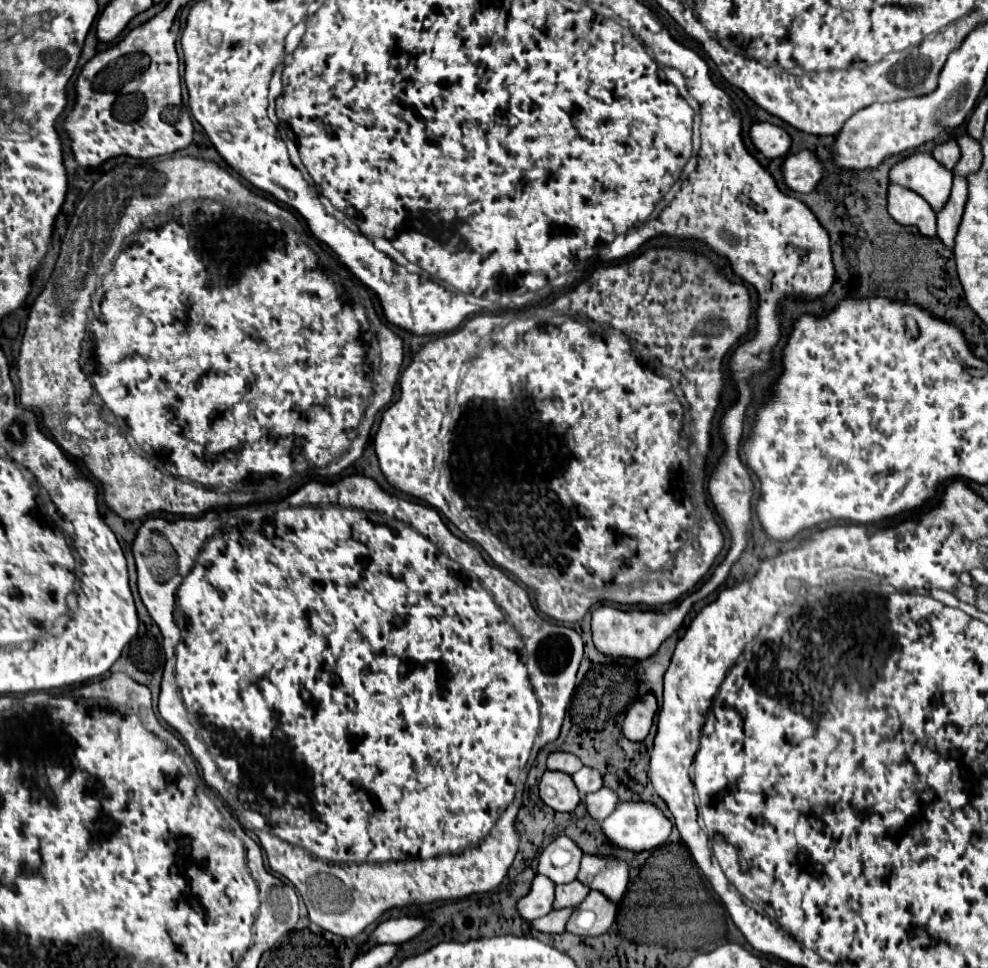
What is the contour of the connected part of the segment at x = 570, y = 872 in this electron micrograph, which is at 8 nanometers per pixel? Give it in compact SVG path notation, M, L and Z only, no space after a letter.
M566 835L556 837L538 859L538 873L550 877L556 885L576 879L582 859L582 849Z

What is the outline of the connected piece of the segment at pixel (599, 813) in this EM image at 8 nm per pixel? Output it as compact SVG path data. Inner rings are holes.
M602 787L596 793L590 793L584 797L584 803L588 805L588 813L596 819L596 821L604 821L616 807L618 803L618 795L614 789L610 787Z

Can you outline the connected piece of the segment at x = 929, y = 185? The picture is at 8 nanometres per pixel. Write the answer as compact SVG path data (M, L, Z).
M916 151L892 165L890 181L920 193L936 211L940 205L944 205L944 201L948 201L952 171L944 169L944 165L940 165L932 153Z

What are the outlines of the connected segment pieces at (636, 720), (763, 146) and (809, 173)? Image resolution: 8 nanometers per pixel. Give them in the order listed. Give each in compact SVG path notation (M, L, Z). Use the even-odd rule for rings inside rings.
M644 695L640 701L636 701L632 705L632 709L626 713L622 731L630 741L644 741L644 737L648 735L652 721L654 721L654 713L656 713L658 705L656 705L656 697L654 695Z
M756 123L750 129L750 137L756 145L756 149L770 159L776 157L786 157L792 145L792 137L778 125L774 123Z
M804 149L796 155L786 157L782 165L782 173L784 173L784 183L790 189L798 193L810 193L816 189L818 181L822 179L824 165L814 151Z

